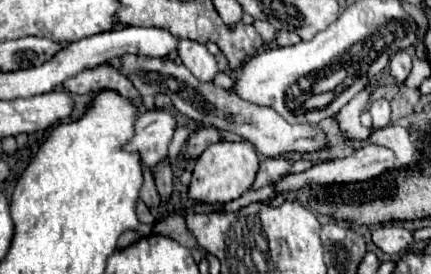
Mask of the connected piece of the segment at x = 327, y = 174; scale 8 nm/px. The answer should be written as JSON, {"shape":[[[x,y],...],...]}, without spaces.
{"shape":[[[365,146],[361,150],[357,150],[355,154],[351,154],[349,158],[339,158],[339,160],[331,160],[331,162],[321,162],[305,172],[299,174],[287,174],[281,180],[277,180],[275,188],[273,188],[273,196],[275,194],[285,194],[289,190],[299,190],[303,186],[309,184],[335,184],[335,182],[355,182],[355,180],[371,180],[379,174],[383,174],[385,170],[393,168],[393,152],[389,148],[383,146]]]}

